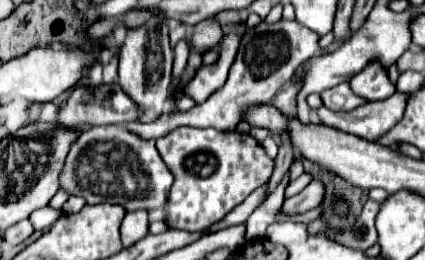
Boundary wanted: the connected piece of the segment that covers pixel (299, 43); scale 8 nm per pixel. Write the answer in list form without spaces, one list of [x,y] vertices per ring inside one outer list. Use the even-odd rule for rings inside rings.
[[[282,19],[274,25],[268,25],[262,21],[258,27],[248,29],[244,33],[236,61],[230,67],[230,75],[228,75],[226,85],[222,89],[218,89],[216,93],[212,93],[202,105],[196,105],[186,113],[180,113],[180,111],[164,113],[158,121],[154,121],[150,125],[142,125],[142,123],[134,121],[128,127],[132,133],[142,135],[142,139],[158,139],[180,125],[214,127],[218,131],[234,131],[242,113],[250,105],[268,103],[276,95],[276,91],[286,81],[292,79],[294,69],[298,69],[298,65],[302,65],[302,61],[308,61],[310,57],[314,57],[318,53],[318,39],[320,37],[316,33],[310,33],[310,29],[298,25],[296,21]]]

